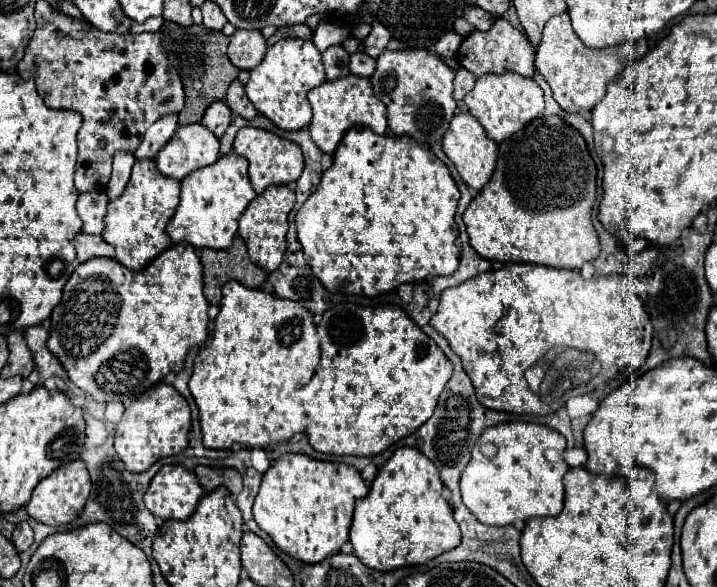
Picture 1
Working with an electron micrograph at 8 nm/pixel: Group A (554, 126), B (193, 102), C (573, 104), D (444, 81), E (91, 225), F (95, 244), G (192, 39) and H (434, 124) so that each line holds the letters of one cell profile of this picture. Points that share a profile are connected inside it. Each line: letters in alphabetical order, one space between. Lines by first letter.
A
B G
C
D H
E
F

